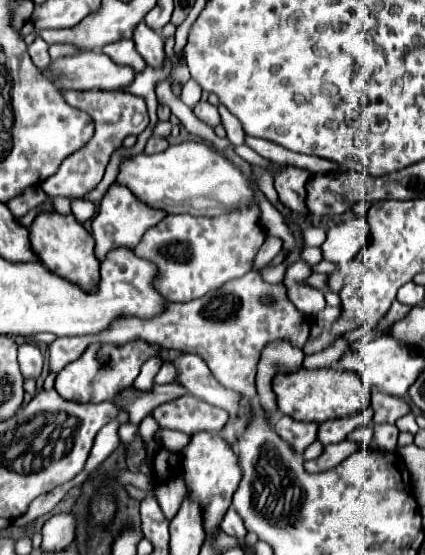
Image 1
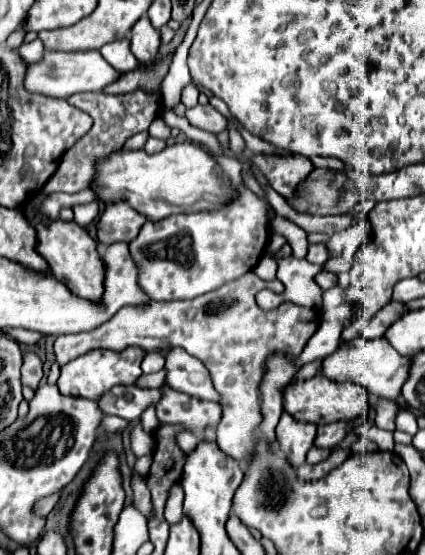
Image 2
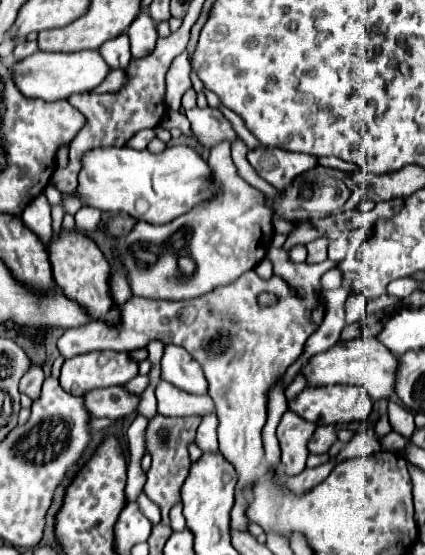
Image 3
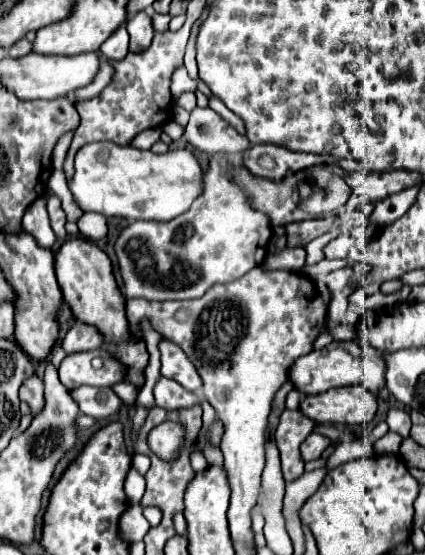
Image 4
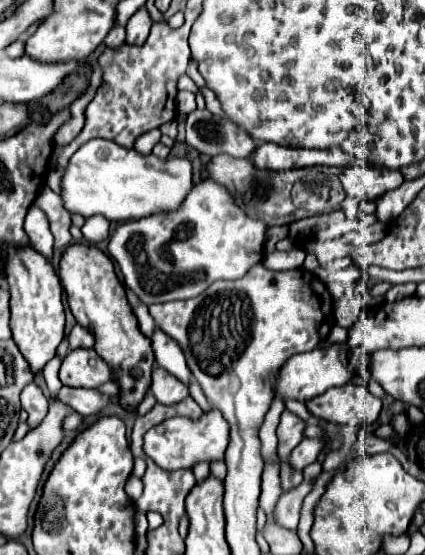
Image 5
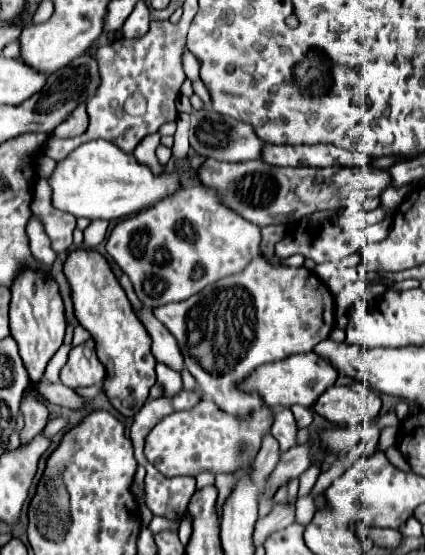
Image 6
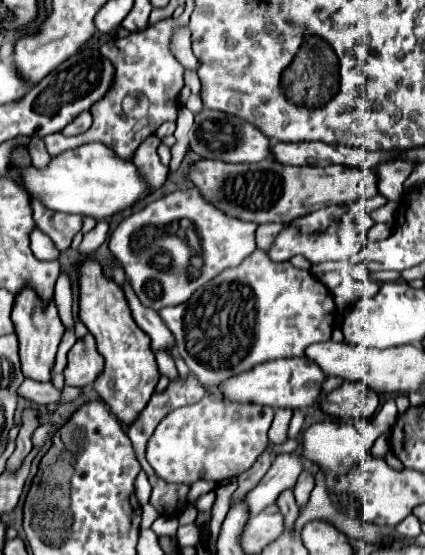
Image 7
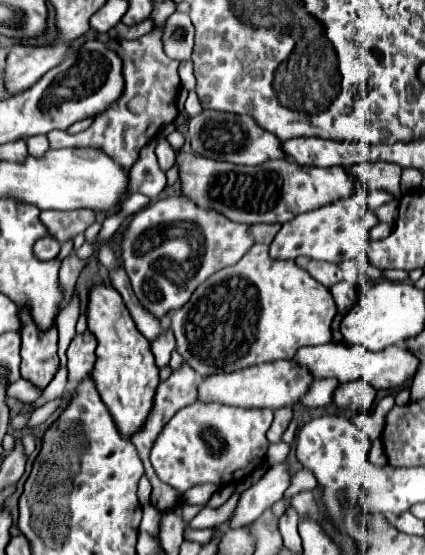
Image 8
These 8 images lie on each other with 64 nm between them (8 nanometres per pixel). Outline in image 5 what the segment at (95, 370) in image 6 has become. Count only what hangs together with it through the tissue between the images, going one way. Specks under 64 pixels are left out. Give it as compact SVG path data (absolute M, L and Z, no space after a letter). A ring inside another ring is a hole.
M94 348L70 350L60 368L60 380L72 388L96 388L112 380L112 372L106 362L94 352ZM94 360L94 364L90 364Z

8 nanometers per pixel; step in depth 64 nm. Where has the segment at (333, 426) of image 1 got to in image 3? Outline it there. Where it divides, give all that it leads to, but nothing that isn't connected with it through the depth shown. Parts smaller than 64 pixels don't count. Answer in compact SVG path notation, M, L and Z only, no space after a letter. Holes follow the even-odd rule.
M318 426L316 432L312 434L312 440L308 442L308 452L310 454L324 454L328 448L336 442L336 432L334 426Z

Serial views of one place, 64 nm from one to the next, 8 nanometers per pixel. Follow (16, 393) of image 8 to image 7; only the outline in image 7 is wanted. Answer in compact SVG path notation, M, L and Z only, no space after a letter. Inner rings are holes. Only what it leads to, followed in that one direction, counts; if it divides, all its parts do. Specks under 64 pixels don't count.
M24 380L20 384L20 398L26 398L38 406L56 402L60 398L60 390L52 386L52 382L34 382L34 380Z

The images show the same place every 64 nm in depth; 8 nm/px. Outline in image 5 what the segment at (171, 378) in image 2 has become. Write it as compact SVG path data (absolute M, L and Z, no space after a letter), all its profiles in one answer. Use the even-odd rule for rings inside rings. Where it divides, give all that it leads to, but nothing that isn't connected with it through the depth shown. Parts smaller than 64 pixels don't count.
M154 328L152 350L154 350L158 366L166 368L170 374L180 378L184 384L192 380L192 372L186 366L186 360L184 360L184 354L178 342L174 338L168 338L168 334L164 334L160 328Z

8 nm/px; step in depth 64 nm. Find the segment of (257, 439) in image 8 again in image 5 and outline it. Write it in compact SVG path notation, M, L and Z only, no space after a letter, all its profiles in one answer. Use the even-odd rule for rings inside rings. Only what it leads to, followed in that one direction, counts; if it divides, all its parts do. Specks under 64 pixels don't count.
M214 406L208 412L202 412L198 420L190 420L184 416L172 416L152 430L146 432L144 436L144 452L148 458L152 458L162 470L174 472L174 470L192 470L198 462L216 462L224 460L226 448L228 448L228 438L230 438L230 426L216 410Z

